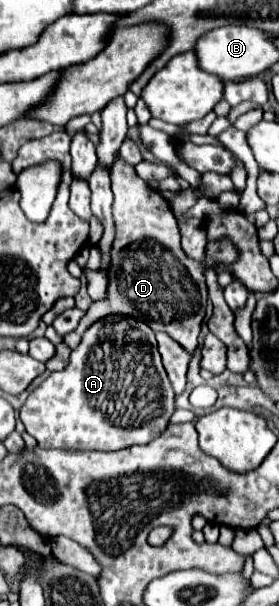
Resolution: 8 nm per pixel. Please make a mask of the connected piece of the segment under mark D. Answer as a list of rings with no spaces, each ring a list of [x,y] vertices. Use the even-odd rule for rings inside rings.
[[[117,159],[115,161],[115,167],[110,170],[110,179],[111,179],[111,189],[114,196],[114,201],[112,205],[112,212],[115,221],[115,247],[113,247],[113,251],[111,251],[111,267],[109,267],[109,289],[107,289],[107,299],[105,301],[95,301],[91,307],[89,307],[89,311],[87,311],[87,315],[83,315],[83,319],[79,321],[79,325],[77,325],[77,329],[75,331],[71,331],[71,333],[67,333],[65,337],[63,337],[63,343],[65,345],[69,345],[71,349],[75,349],[77,345],[79,345],[79,341],[81,341],[81,335],[83,335],[83,331],[91,325],[91,323],[95,323],[97,319],[101,319],[101,317],[105,317],[105,315],[113,315],[113,313],[119,313],[119,315],[131,315],[131,317],[137,317],[137,319],[143,319],[153,331],[165,331],[167,335],[171,335],[179,345],[183,345],[183,349],[185,351],[189,351],[189,353],[193,353],[195,349],[197,349],[197,339],[199,339],[199,333],[201,333],[201,321],[203,321],[203,317],[205,317],[205,307],[207,307],[207,285],[205,282],[205,268],[209,267],[214,269],[217,265],[231,265],[231,263],[235,263],[237,261],[237,257],[239,257],[239,249],[227,239],[227,237],[223,237],[223,239],[217,239],[217,241],[209,241],[209,246],[206,246],[206,257],[205,261],[195,261],[195,259],[189,259],[185,253],[183,253],[183,249],[181,249],[181,243],[179,243],[179,231],[177,231],[177,223],[175,223],[175,217],[173,217],[173,211],[171,211],[171,205],[169,205],[169,201],[167,199],[163,199],[161,195],[159,195],[159,191],[155,193],[155,189],[151,189],[148,187],[146,182],[137,176],[137,171],[135,171],[135,167],[133,165],[129,165],[129,163],[125,163],[123,159]],[[159,217],[165,217],[165,219],[169,219],[169,217],[173,217],[173,227],[157,227],[157,223],[159,223]]]

